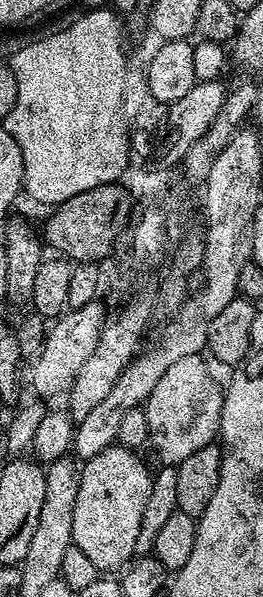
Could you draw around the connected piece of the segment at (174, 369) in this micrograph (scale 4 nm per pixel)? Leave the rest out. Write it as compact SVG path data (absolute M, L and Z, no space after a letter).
M201 355L180 358L156 382L144 405L148 418L149 447L166 466L184 462L196 450L215 443L222 427L223 385L210 373Z

